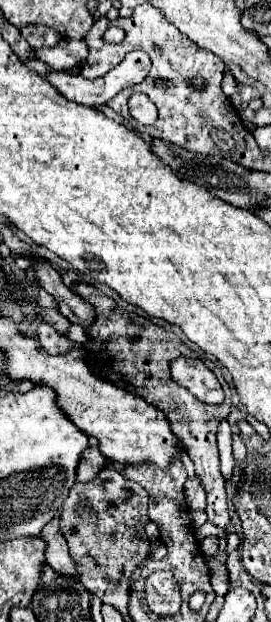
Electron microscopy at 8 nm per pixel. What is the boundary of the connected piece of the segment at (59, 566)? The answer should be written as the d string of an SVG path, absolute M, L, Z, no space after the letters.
M55 514L55 518L51 522L47 522L47 526L43 528L41 536L47 542L47 546L45 546L45 558L53 566L53 570L77 576L75 574L75 564L71 562L69 550L67 550L67 542L65 542L61 530L59 530L59 522L61 522L61 516Z

